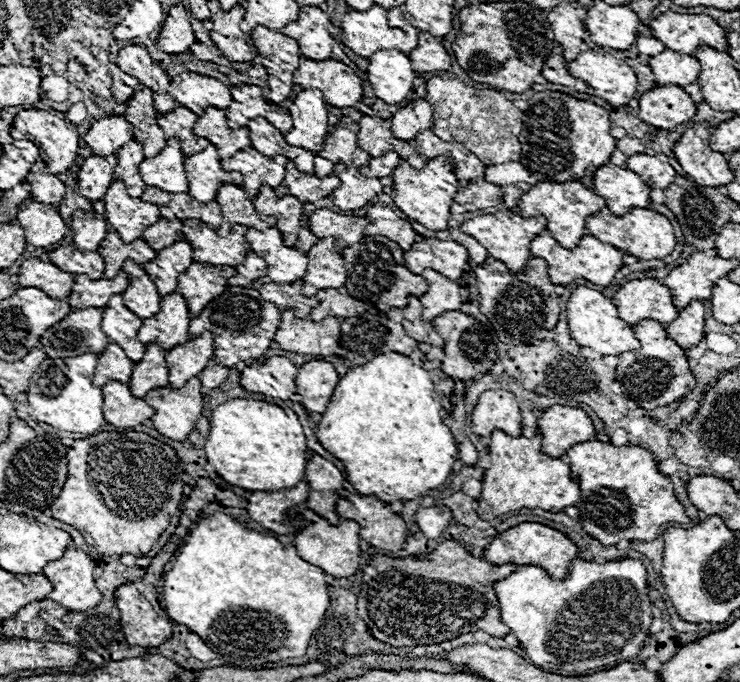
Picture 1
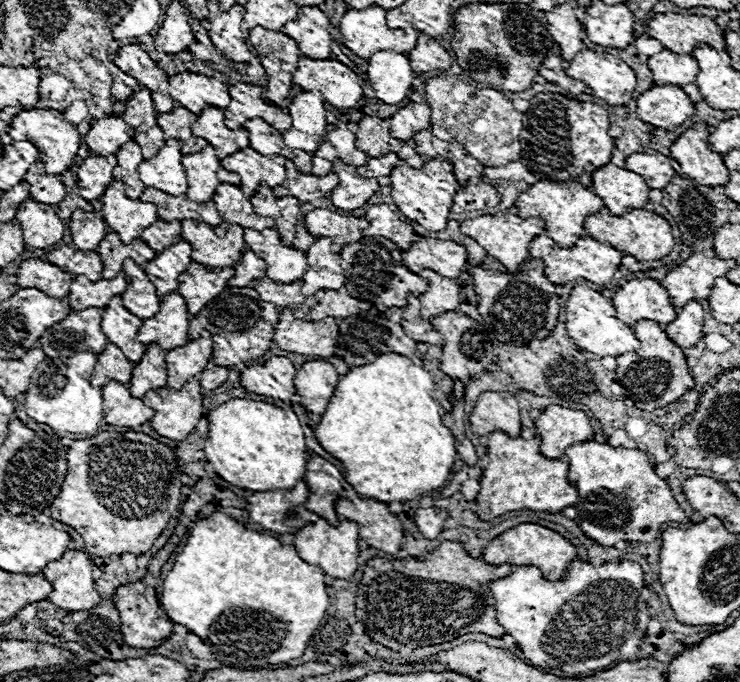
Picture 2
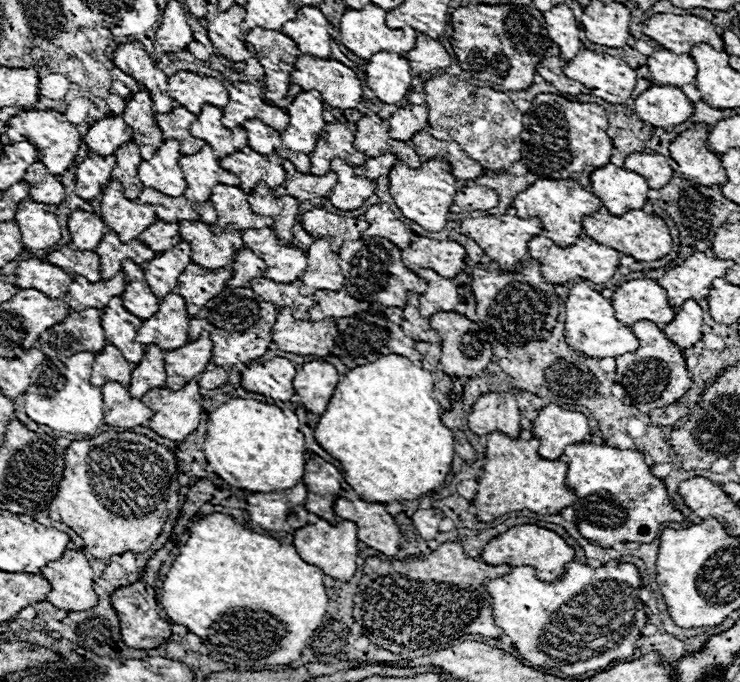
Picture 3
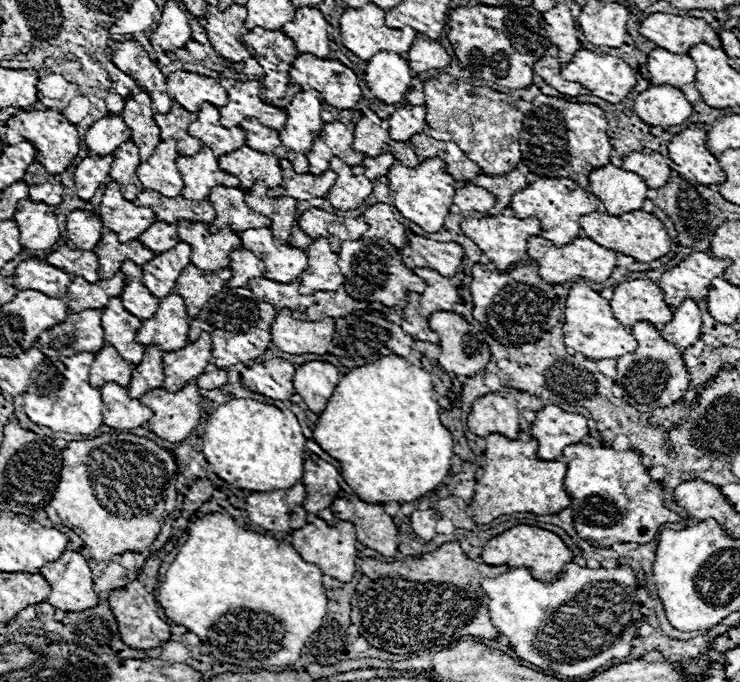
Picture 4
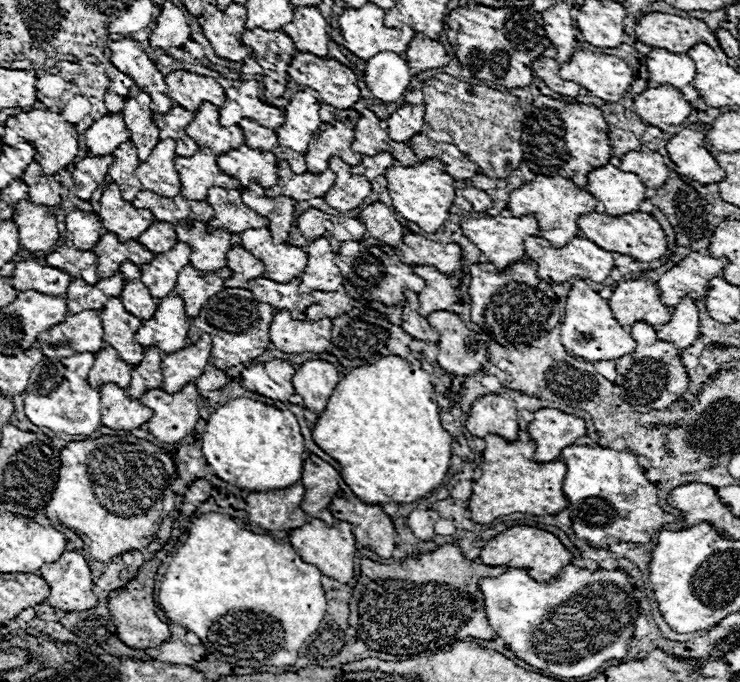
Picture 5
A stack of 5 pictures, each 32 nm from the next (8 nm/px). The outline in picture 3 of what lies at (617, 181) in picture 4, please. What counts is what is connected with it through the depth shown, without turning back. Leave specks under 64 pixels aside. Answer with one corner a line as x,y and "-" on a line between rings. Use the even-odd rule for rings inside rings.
606,164
604,168
596,168
590,176
590,182
592,182
592,192
604,202
608,212
614,214
614,216
622,216
630,210
642,210
646,200
648,200
648,190
650,188
648,188
646,180
636,172
618,168
614,164

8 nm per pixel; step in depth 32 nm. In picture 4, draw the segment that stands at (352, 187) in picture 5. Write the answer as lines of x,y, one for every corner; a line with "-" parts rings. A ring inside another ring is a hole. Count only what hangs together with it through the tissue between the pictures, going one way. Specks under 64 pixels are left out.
340,158
330,160
330,170
338,174
336,188
332,188
332,192
328,192
328,196
326,196
326,200
334,208
356,210
372,194
374,184
366,176
354,176
352,166
342,162

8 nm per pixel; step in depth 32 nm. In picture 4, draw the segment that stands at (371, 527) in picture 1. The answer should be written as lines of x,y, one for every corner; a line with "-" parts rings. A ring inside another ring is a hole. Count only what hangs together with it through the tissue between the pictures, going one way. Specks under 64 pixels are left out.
338,498
332,504
332,512
340,520
348,520
356,526
356,538
364,546
380,552
382,556
394,556
398,550
398,528
384,512
382,504
368,504
358,498

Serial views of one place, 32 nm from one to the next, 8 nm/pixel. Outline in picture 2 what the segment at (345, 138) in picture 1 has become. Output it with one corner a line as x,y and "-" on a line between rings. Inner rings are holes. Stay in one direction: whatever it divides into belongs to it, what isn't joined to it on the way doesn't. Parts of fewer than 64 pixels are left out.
328,124
320,152
312,154
312,174
326,176
332,172
334,160
342,160
344,164
352,166
364,166
368,162
368,154
356,148
356,134
344,124

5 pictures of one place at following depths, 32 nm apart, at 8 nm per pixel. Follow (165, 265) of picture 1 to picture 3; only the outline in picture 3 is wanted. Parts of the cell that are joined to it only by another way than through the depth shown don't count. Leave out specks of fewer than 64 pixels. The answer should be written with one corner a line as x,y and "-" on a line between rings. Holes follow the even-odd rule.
180,242
172,246
170,250
164,250
156,254
156,260
150,260
142,266
144,276
150,284
150,288
156,292
156,296
164,298
176,288
178,276
186,270
190,260
190,246
186,242

